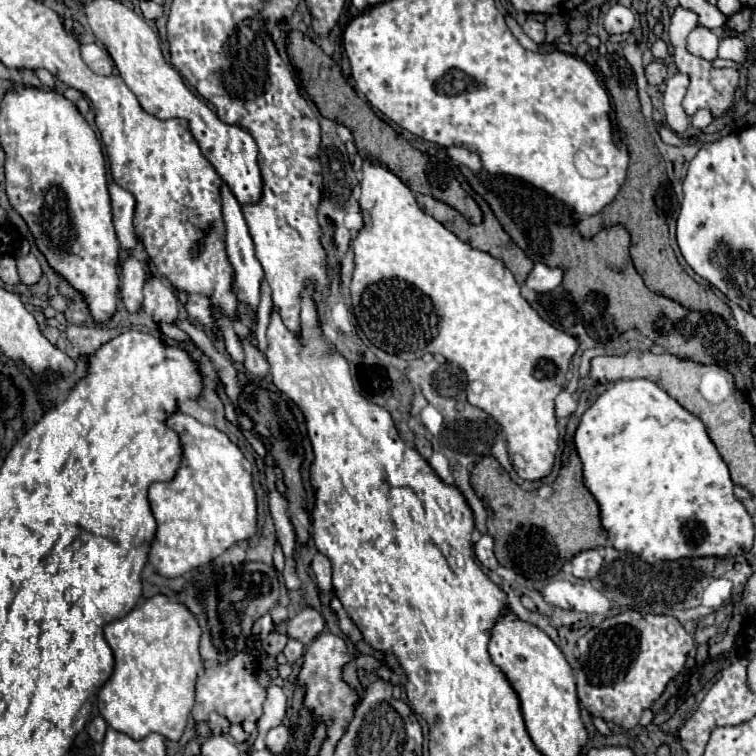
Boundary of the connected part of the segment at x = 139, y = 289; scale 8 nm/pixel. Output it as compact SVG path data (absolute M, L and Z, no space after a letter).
M129 256L121 266L121 300L127 312L139 312L143 306L143 286L147 280L145 268L135 256Z

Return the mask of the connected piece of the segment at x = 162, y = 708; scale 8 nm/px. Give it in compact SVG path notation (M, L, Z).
M159 594L155 598L143 600L125 618L109 622L105 626L105 640L109 642L115 656L115 670L109 682L99 690L99 714L117 732L127 734L133 740L143 740L151 732L161 734L171 742L179 742L189 712L195 704L195 682L203 670L203 660L199 654L201 628L195 616L179 602L171 602L167 596Z

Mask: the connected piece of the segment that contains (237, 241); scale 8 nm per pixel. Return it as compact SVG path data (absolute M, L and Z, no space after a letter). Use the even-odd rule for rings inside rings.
M227 186L221 188L221 196L223 196L223 222L225 222L225 228L227 228L227 254L229 254L229 260L231 260L233 268L235 268L237 296L239 296L239 302L245 304L255 314L255 310L259 306L259 286L261 286L261 280L263 280L263 268L261 268L259 260L255 258L253 240L249 236L247 222L243 218L239 202L235 200L235 196L231 194L231 190Z

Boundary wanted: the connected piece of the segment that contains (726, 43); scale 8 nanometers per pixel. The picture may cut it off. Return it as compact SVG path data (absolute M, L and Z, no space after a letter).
M725 36L721 40L721 58L745 62L745 42L739 36Z

